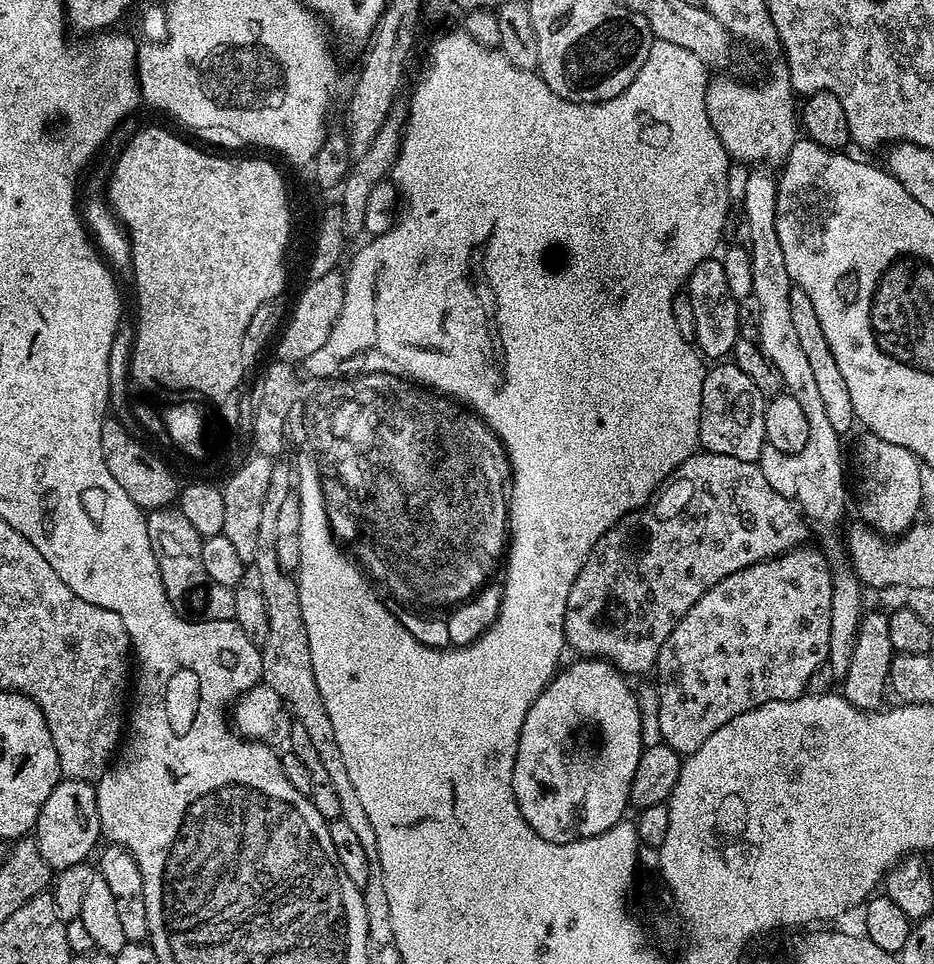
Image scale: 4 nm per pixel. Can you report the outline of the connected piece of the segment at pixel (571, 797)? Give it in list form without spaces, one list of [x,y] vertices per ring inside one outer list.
[[[605,660],[577,661],[569,668],[561,667],[530,706],[514,762],[512,785],[518,806],[533,830],[552,844],[597,836],[625,819],[624,811],[630,808],[630,782],[634,782],[634,770],[638,770],[638,758],[645,749],[643,718],[633,686]]]

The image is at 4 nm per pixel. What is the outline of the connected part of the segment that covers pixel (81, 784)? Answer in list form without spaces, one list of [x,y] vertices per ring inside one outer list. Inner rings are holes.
[[[61,779],[54,786],[50,798],[46,798],[46,803],[42,805],[36,819],[34,839],[38,854],[42,854],[42,858],[46,858],[54,870],[85,863],[89,859],[88,855],[97,851],[101,843],[99,840],[102,840],[95,787],[87,780]]]

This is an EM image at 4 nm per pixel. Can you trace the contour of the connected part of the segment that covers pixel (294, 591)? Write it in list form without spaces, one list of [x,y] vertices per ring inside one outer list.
[[[276,462],[272,465],[270,490],[266,494],[266,502],[262,506],[262,522],[258,526],[258,554],[254,561],[258,587],[266,598],[266,612],[270,614],[270,634],[262,645],[262,683],[270,686],[278,698],[287,704],[289,713],[295,723],[301,724],[310,737],[310,743],[318,750],[322,763],[330,774],[334,790],[338,793],[338,802],[342,805],[340,819],[344,820],[358,834],[362,846],[375,849],[374,826],[370,826],[370,818],[358,798],[358,790],[354,790],[354,782],[350,782],[350,774],[346,770],[346,762],[342,758],[342,750],[338,746],[338,738],[334,738],[334,726],[330,726],[330,714],[326,714],[326,706],[322,706],[322,694],[318,694],[318,682],[314,682],[314,666],[310,662],[310,642],[306,634],[306,622],[302,618],[302,602],[300,601],[300,585],[290,577],[289,569],[281,564],[278,550],[274,548],[278,531],[278,512],[282,510],[282,502],[294,492],[294,468],[288,464]]]

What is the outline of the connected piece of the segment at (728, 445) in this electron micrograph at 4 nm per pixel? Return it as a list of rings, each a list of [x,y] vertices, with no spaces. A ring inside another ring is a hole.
[[[734,362],[717,364],[720,364],[717,368],[709,367],[705,371],[702,382],[699,447],[706,452],[737,458],[744,456],[744,408],[756,408],[756,404],[748,404],[748,400],[756,400],[758,386],[754,386]]]

